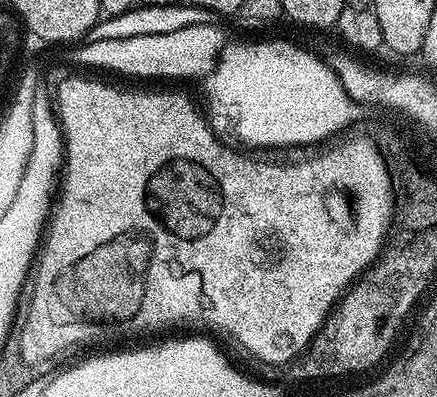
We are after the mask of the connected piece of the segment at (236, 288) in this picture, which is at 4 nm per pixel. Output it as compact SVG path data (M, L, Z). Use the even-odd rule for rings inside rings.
M74 75L71 79L66 79L56 87L56 114L58 121L62 125L64 136L64 174L60 179L60 194L52 208L52 214L56 216L60 223L70 225L70 261L72 261L72 271L66 271L66 275L58 275L58 279L36 279L36 289L34 291L34 311L30 311L30 320L20 324L19 333L16 335L16 350L22 355L25 363L46 363L53 355L58 355L61 351L66 351L69 347L77 345L81 339L86 339L89 335L94 335L101 329L102 323L107 323L110 327L119 327L122 331L154 331L157 327L185 327L194 333L210 333L206 331L223 331L226 335L231 335L244 350L250 355L255 355L262 363L286 363L297 360L299 356L309 347L314 335L322 328L322 322L330 316L334 310L335 303L342 298L344 292L350 284L374 262L382 253L382 248L387 240L388 233L394 217L394 205L396 191L392 186L390 170L386 165L386 158L382 154L379 144L370 139L350 139L347 143L338 143L335 147L330 147L327 151L322 151L319 155L310 155L307 159L294 159L291 163L277 163L274 159L265 159L265 154L250 153L245 155L245 150L223 141L214 134L210 127L207 116L203 114L199 107L193 103L186 95L177 95L174 91L121 91L118 87L109 87L106 83L97 83L94 79L81 79ZM192 289L200 289L200 319L192 319Z

